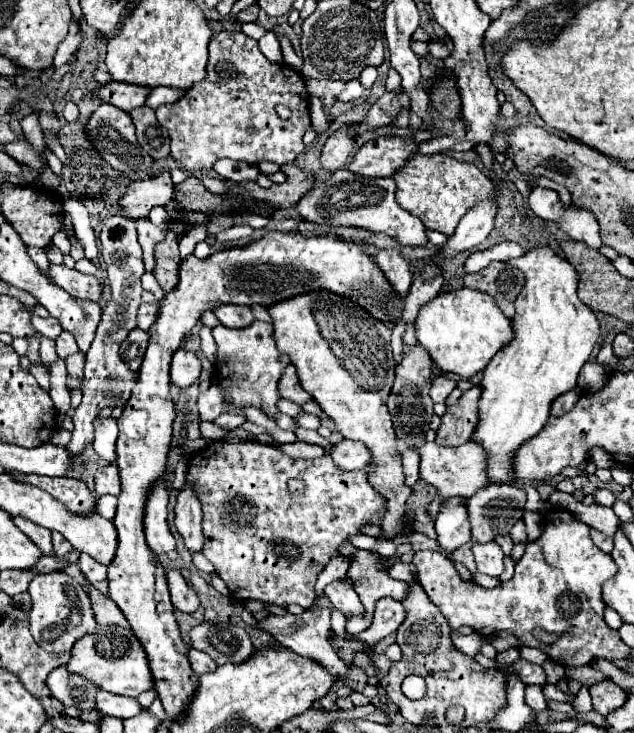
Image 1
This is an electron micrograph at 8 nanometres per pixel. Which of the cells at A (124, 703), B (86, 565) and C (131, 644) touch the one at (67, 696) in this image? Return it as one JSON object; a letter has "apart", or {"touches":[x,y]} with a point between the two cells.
{"A":{"touches":[95,699]},"B":"apart","C":{"touches":[84,677]}}

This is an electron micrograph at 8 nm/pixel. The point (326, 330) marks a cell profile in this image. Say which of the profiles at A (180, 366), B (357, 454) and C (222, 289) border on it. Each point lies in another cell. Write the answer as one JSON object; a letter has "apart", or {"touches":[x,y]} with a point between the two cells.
{"A":"apart","B":{"touches":[364,445]},"C":{"touches":[340,295]}}

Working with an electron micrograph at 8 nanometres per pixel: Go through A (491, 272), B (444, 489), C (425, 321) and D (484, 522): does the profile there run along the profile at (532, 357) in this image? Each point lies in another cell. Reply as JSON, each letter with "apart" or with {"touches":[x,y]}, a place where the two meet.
{"A":{"touches":[520,290]},"B":{"touches":[487,457]},"C":{"touches":[502,346]},"D":{"touches":[504,483]}}

